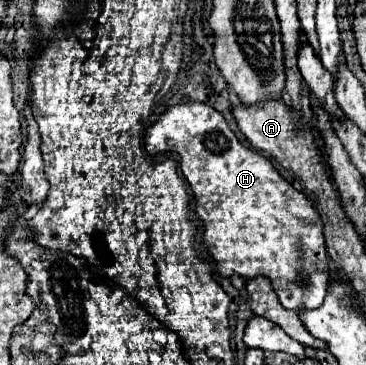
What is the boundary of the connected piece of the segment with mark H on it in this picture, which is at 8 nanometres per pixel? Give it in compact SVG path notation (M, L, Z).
M205 103L175 105L147 129L145 149L149 155L157 155L159 151L175 151L181 155L181 171L193 189L197 199L197 215L205 225L207 251L217 261L223 277L241 275L245 279L253 279L257 275L265 275L273 281L281 305L291 311L317 309L323 303L329 291L331 271L319 211L309 197L287 183L265 157L243 147L221 113Z

